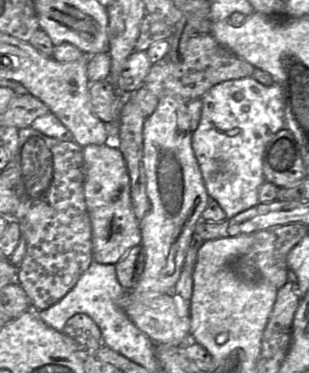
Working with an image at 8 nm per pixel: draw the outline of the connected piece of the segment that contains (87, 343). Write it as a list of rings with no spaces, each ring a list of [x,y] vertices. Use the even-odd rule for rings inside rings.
[[[84,313],[72,316],[62,332],[79,352],[91,352],[102,345],[102,334],[95,321]]]

